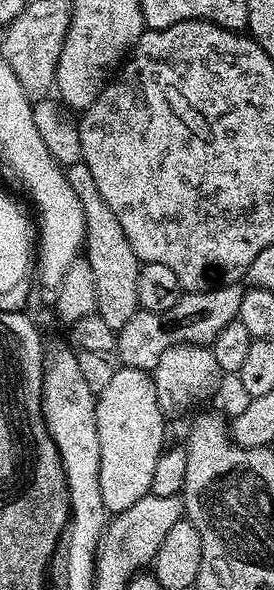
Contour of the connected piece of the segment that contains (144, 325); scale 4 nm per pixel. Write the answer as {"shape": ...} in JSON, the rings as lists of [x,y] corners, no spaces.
{"shape":[[[225,282],[206,292],[184,292],[174,306],[165,312],[137,310],[134,318],[116,332],[116,355],[125,368],[152,370],[172,344],[211,345],[218,333],[237,319],[245,289],[236,282]]]}

